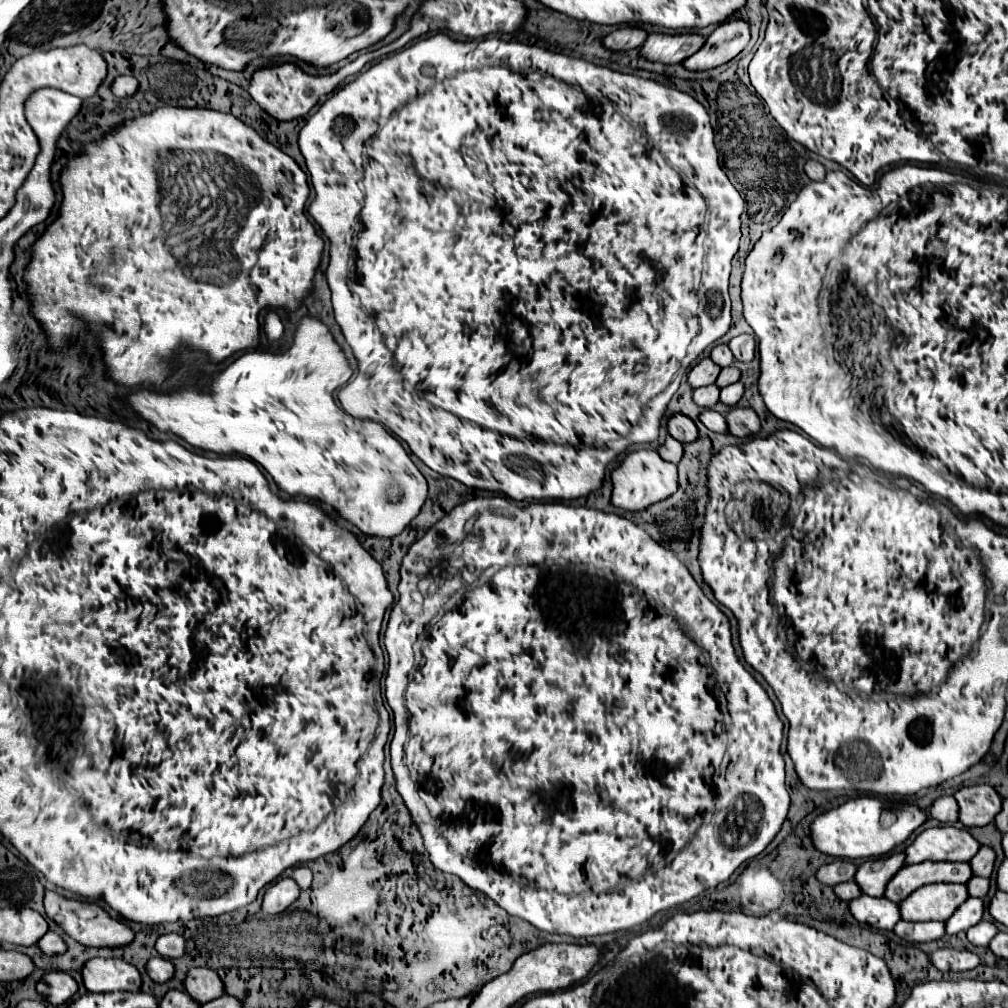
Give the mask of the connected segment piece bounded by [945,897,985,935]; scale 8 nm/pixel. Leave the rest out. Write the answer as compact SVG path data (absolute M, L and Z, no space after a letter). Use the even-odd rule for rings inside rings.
M969 897L963 905L959 905L953 915L945 921L945 933L955 935L959 931L967 931L971 925L977 925L983 915L983 901Z

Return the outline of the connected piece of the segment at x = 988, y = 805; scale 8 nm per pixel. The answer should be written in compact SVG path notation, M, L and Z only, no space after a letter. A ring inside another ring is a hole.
M989 785L963 787L953 797L959 805L959 821L965 827L989 825L1001 811L1001 797Z

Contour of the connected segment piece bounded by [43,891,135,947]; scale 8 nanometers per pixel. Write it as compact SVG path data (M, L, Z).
M45 891L43 905L45 905L45 917L55 921L71 939L79 941L85 947L119 947L119 945L131 943L135 937L135 933L129 927L125 927L123 923L109 917L95 903L87 903L87 901L79 901L79 899L67 899L63 895L57 895L55 891Z

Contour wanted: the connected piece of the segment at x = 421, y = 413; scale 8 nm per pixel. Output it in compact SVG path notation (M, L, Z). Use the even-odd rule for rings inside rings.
M438 31L431 37L419 39L411 47L405 47L405 49L381 59L379 63L371 65L365 73L361 73L355 81L343 85L339 89L339 93L333 93L319 107L319 111L305 123L305 127L299 131L299 147L305 157L309 175L311 175L311 185L315 189L315 199L309 205L309 215L319 223L319 227L331 241L331 247L329 247L331 261L327 267L327 281L329 281L329 287L333 293L335 321L339 323L339 327L345 335L345 341L349 343L349 347L357 359L357 375L347 385L341 387L339 401L351 417L381 423L385 429L389 429L399 439L403 439L409 445L409 449L413 451L413 455L417 455L429 469L433 469L439 475L453 477L467 487L503 493L513 501L539 501L539 499L571 501L571 499L585 497L591 491L599 489L603 475L605 475L605 467L619 453L624 452L625 447L657 441L657 437L659 437L657 421L659 421L661 413L665 411L669 399L672 399L679 388L683 371L711 343L715 343L719 337L723 337L731 325L731 301L729 301L727 285L729 285L729 273L731 273L731 259L739 249L739 239L741 239L739 217L743 213L745 201L739 195L739 191L731 185L725 171L719 167L719 153L715 147L715 135L713 135L707 111L701 107L701 103L693 101L688 94L675 87L655 83L650 79L641 79L635 75L617 73L607 67L597 67L583 58L553 53L550 49L536 44L530 45L515 40L504 41L497 36L489 36L479 41L455 41L449 35L445 35L445 32ZM627 119L633 121L645 133L645 137L661 151L663 157L657 157L657 153L653 153L653 145L649 145L649 141L645 141L645 137L641 137L641 133L637 133L637 129L633 129L633 125L627 125Z

